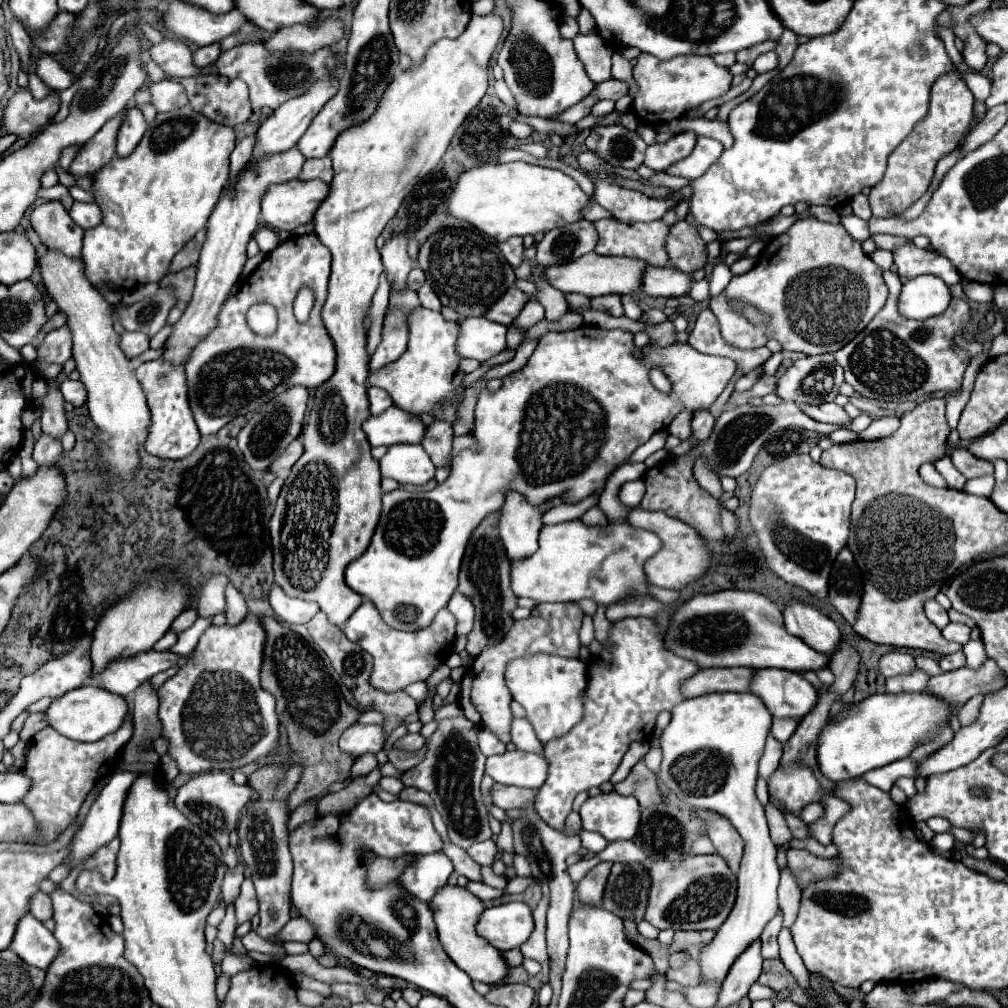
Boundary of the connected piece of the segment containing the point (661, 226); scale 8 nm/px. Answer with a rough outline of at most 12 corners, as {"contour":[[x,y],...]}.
{"contour":[[596,220],[596,254],[668,264],[662,220]]}

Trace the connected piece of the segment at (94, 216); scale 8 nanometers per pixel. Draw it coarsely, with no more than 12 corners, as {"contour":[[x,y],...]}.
{"contour":[[74,202],[70,216],[82,230],[98,226],[96,202]]}

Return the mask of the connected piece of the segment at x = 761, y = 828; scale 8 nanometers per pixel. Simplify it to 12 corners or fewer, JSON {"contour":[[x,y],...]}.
{"contour":[[752,694],[672,710],[660,782],[744,840],[738,896],[700,950],[722,984],[778,910],[756,798],[772,714]]}

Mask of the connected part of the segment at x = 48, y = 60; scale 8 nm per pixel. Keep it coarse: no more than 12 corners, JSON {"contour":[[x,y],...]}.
{"contour":[[47,54],[38,56],[36,73],[55,90],[75,79]]}

